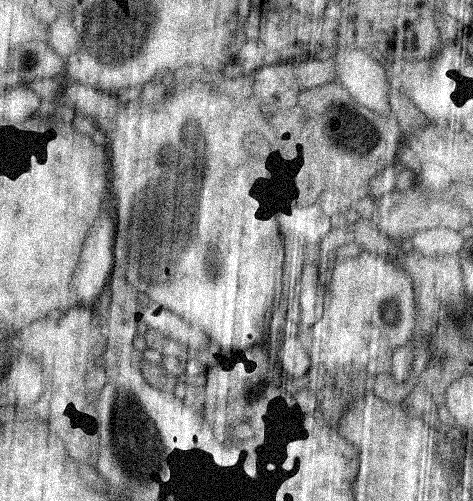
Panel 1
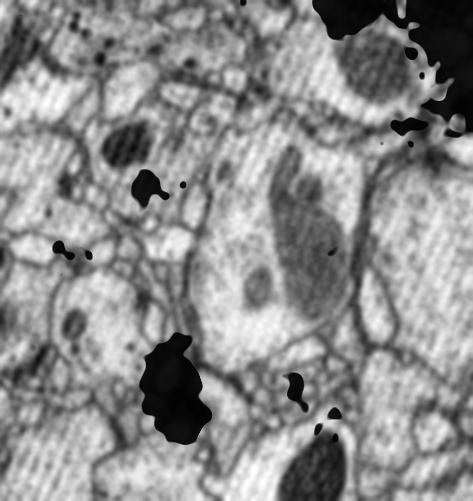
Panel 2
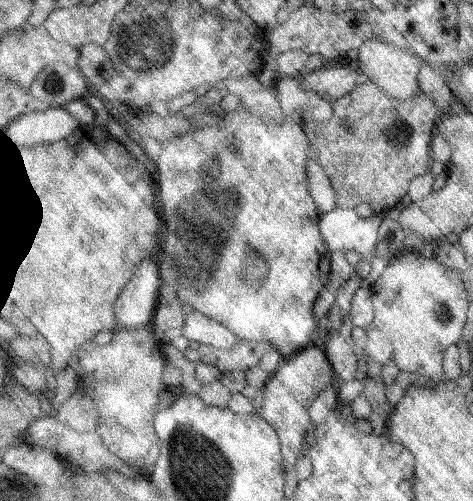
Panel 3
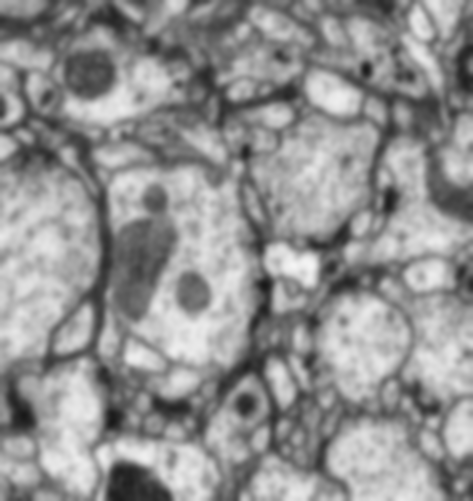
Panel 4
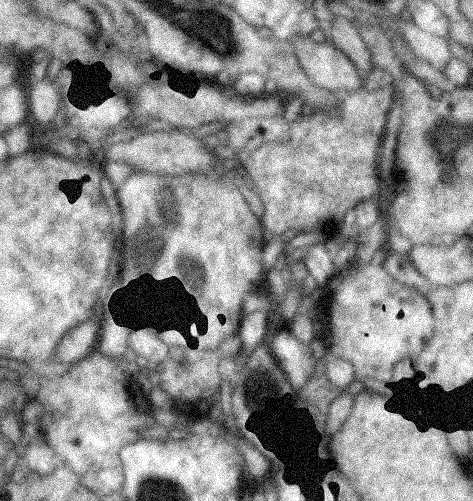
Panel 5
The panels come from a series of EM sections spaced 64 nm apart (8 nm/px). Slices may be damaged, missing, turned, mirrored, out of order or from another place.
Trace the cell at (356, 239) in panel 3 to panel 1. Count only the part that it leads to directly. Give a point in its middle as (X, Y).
(310, 225)

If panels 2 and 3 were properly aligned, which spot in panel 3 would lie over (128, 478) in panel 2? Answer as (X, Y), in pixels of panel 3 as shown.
(383, 463)

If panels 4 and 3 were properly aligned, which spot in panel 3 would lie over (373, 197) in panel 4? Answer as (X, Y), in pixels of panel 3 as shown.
(428, 165)

